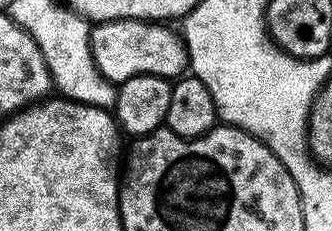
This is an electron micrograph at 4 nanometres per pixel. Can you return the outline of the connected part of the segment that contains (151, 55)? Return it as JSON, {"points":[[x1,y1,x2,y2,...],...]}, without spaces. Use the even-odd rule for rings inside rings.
{"points":[[109,19,90,28,92,61,111,84,124,83,134,75,159,75,171,81,188,70,187,45,169,26,159,21,141,19]]}

